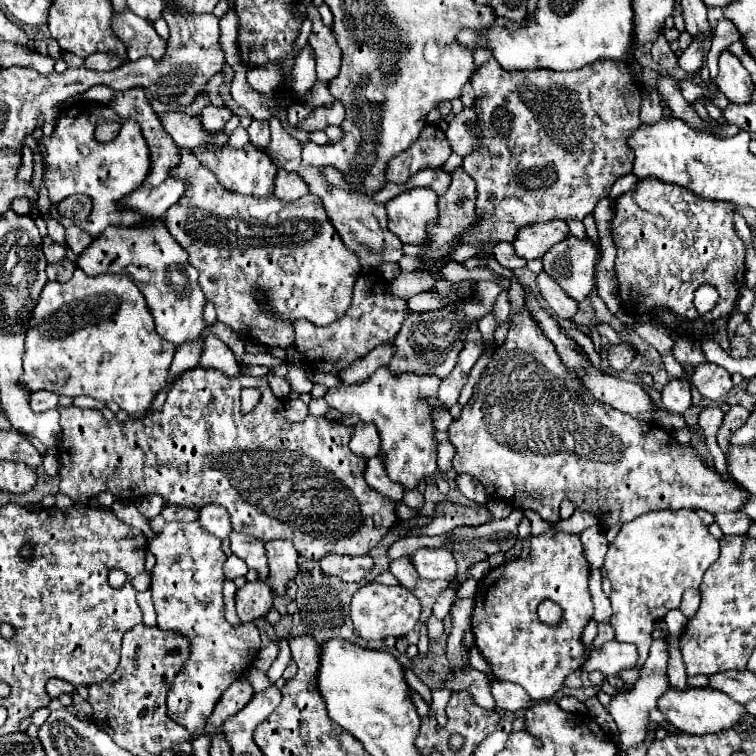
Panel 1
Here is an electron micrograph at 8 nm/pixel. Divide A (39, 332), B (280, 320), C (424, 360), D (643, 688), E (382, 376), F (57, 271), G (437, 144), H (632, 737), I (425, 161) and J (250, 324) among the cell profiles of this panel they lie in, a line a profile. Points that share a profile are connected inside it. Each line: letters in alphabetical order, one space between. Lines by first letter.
A
B J
C
D H
E
F
G I

